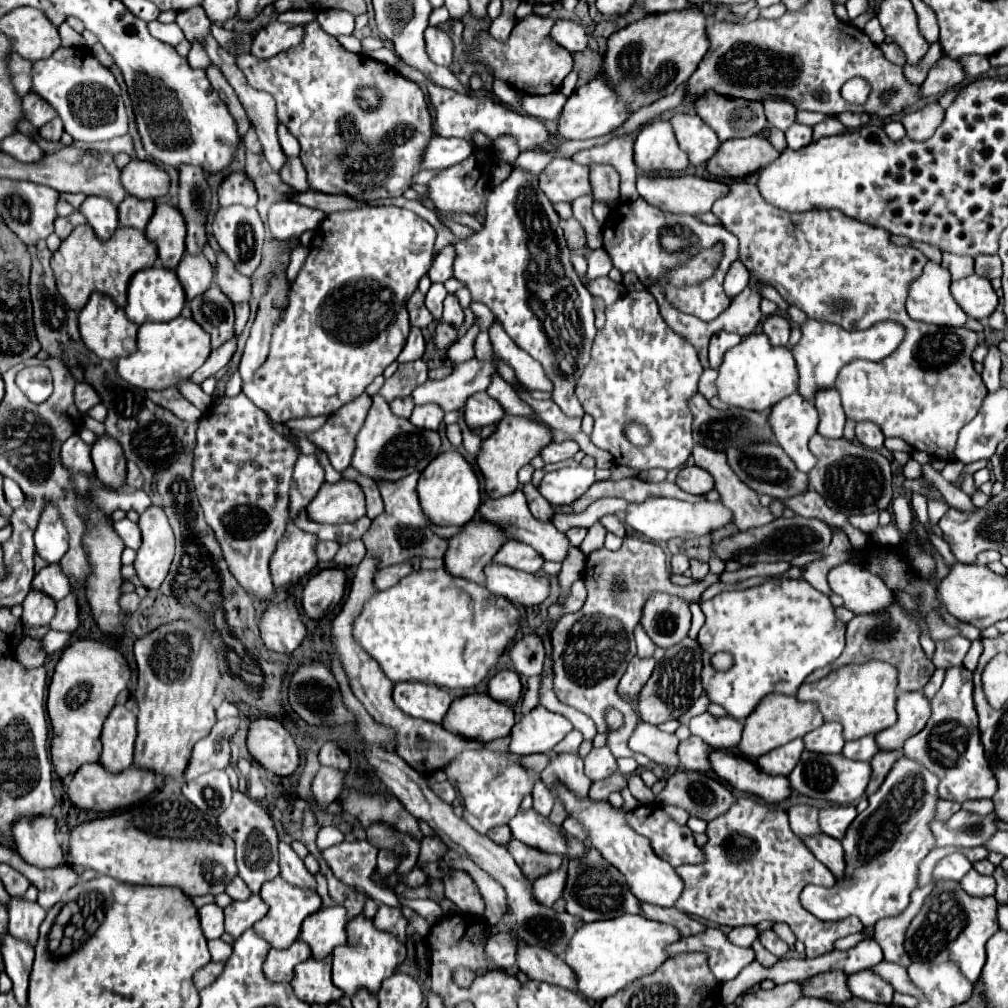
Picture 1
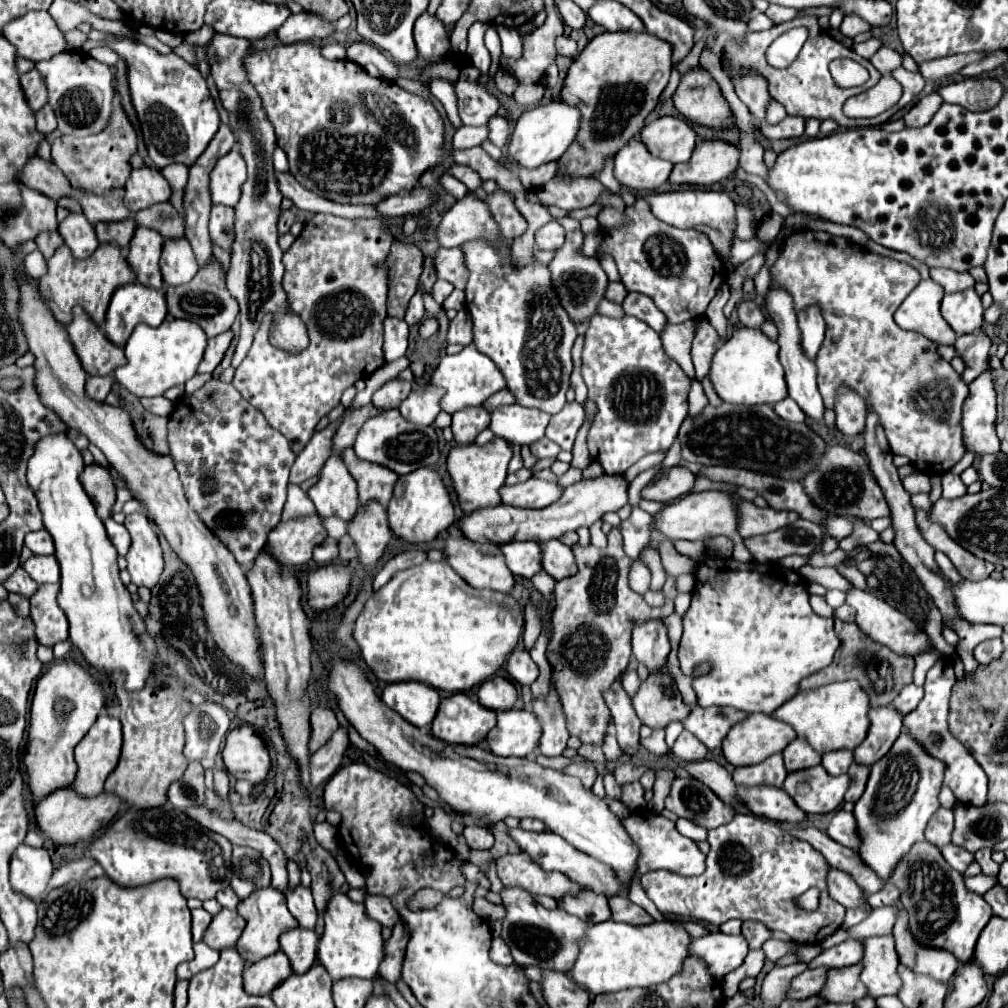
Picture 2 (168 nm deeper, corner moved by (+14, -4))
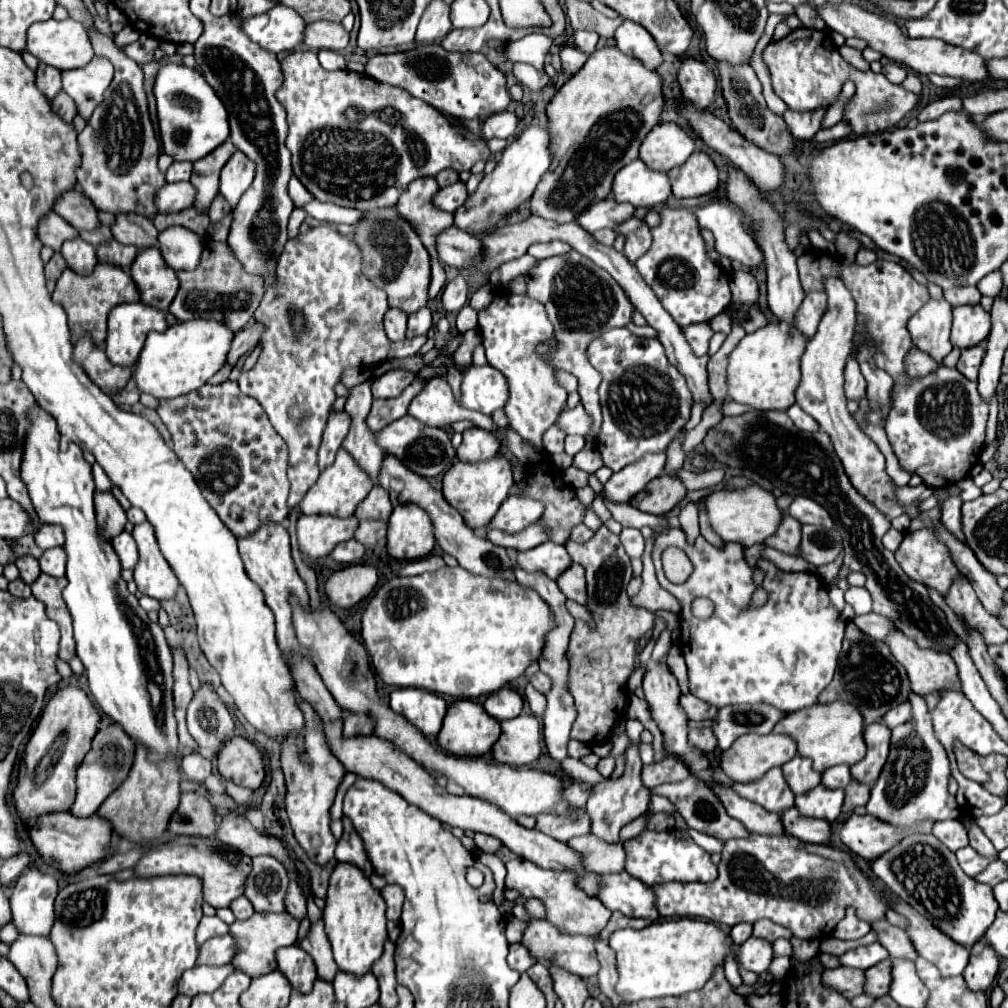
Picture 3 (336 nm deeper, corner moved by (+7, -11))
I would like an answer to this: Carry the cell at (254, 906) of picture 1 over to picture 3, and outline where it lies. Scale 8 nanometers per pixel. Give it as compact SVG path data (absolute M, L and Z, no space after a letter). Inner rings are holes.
M231 934L215 936L215 938L207 940L207 942L199 948L197 964L223 966L223 964L227 964L227 962L233 960L235 952L237 952L237 940L235 940Z

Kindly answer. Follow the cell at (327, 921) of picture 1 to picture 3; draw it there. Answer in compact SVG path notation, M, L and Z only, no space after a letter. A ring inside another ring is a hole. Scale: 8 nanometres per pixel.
M295 944L287 948L279 948L277 964L279 964L279 970L289 978L293 990L299 990L303 994L311 992L313 982L317 978L317 970L315 970L313 958L305 950L301 950Z

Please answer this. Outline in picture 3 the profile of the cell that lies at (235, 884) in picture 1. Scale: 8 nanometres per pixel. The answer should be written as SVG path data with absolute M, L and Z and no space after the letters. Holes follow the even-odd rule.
M239 896L239 898L235 898L233 902L231 902L231 906L229 906L231 910L233 910L233 914L235 914L235 918L237 920L247 920L247 918L251 918L253 916L253 906L251 906L251 902L245 898L245 896Z

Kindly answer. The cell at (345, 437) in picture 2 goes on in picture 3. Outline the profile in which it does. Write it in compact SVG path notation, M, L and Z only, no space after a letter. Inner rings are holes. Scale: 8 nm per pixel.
M415 380L411 386L405 388L405 392L399 398L389 398L389 400L373 400L373 408L367 416L367 428L371 432L379 432L383 426L395 422L397 418L407 414L409 402L421 392L423 380Z

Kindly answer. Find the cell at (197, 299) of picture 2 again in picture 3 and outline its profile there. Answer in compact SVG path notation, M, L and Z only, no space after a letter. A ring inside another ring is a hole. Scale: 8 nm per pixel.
M205 242L205 250L201 256L201 264L193 272L177 272L179 276L179 292L169 306L169 312L185 322L185 320L217 320L225 322L225 326L233 332L239 332L257 310L263 298L263 286L259 278L243 272L241 264L235 260L227 242Z

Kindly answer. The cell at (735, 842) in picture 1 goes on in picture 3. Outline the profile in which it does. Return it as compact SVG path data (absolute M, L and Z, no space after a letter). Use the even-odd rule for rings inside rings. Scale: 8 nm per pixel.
M751 834L749 838L741 840L731 840L725 842L723 852L721 852L721 862L719 862L719 876L713 882L701 884L701 882L665 882L659 886L651 888L655 894L655 906L659 916L663 918L701 918L707 922L717 922L725 926L735 926L739 922L757 922L761 918L767 918L771 922L777 922L779 926L785 926L793 932L793 936L801 940L817 940L825 938L831 924L833 930L837 922L841 922L847 914L847 908L855 908L857 918L863 920L879 920L885 918L887 904L875 896L873 886L867 882L863 870L859 864L851 858L851 854L839 850L839 848L829 848L823 844L807 844L801 842L793 836L761 836L761 834Z

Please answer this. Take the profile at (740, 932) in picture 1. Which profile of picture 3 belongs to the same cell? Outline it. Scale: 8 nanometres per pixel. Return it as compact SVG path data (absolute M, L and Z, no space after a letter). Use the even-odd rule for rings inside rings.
M743 922L743 924L737 924L731 928L731 938L733 938L733 944L743 944L749 936L751 936L751 924Z

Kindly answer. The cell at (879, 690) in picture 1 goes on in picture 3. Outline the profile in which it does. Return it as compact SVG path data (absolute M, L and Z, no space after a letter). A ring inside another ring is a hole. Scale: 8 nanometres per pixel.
M835 700L829 704L813 704L803 710L791 712L783 716L773 732L777 734L789 734L797 740L797 752L801 756L807 756L813 760L815 770L825 772L827 768L835 764L855 764L861 758L865 758L867 744L863 740L863 716L859 714L857 706L851 706L851 702Z

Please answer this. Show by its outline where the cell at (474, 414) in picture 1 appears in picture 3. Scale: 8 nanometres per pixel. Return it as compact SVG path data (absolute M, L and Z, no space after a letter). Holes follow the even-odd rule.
M471 428L463 432L463 442L457 448L457 458L463 462L481 462L493 458L497 450L499 442L491 432L481 428Z

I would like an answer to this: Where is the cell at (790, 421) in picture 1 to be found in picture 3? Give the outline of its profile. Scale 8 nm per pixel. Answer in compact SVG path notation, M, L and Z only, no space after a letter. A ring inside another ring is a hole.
M793 404L793 406L787 410L787 416L793 420L793 424L795 424L799 430L805 430L805 432L815 432L815 430L819 430L819 424L817 424L809 414L805 414L797 404Z

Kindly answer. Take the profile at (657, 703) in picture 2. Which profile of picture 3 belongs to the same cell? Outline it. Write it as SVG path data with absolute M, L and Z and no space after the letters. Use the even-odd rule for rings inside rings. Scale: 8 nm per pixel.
M687 694L687 696L681 696L679 698L679 706L683 708L683 712L687 714L689 720L713 720L715 714L717 714L717 708L713 708L711 704L695 698L693 694Z

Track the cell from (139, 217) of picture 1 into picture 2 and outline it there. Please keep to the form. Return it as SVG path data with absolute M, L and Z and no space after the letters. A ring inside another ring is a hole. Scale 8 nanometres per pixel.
M130 217L120 223L96 223L94 229L100 243L116 243L120 249L126 249L134 235L136 223L134 223L134 217Z

